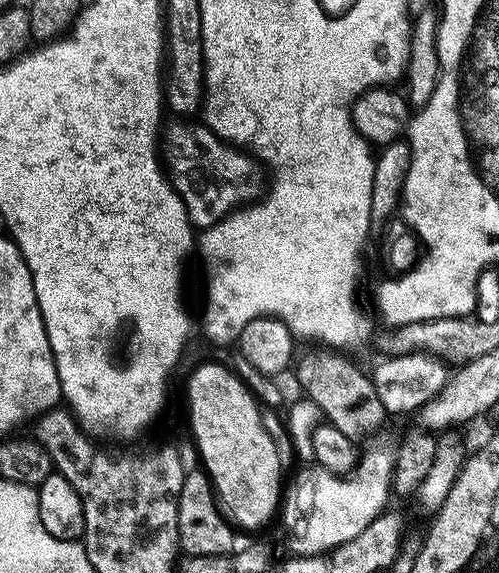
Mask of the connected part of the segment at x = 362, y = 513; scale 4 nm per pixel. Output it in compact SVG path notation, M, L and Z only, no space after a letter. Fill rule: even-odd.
M374 445L363 457L357 458L354 468L345 475L333 473L317 463L301 466L292 483L285 486L280 503L282 529L288 534L286 545L291 549L290 553L295 557L321 557L331 549L356 539L356 535L360 535L360 531L364 531L364 527L368 527L368 523L372 523L387 508L386 500L391 500L395 460L393 448L390 450L386 445Z

